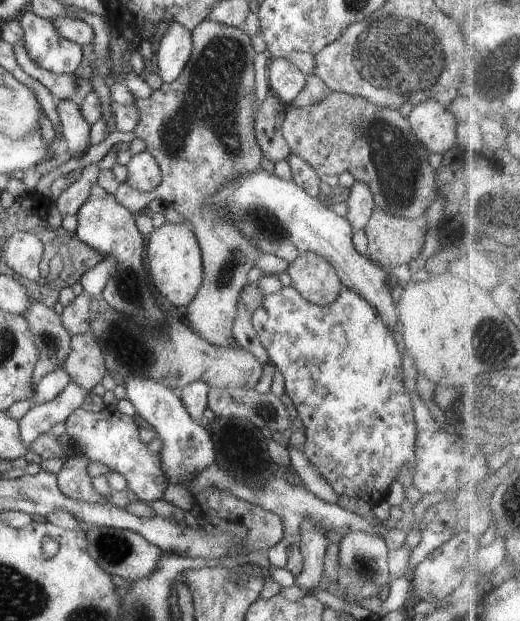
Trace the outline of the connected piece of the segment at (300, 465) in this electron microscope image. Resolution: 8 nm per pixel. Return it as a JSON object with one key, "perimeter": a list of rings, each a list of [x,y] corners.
{"perimeter":[[[289,442],[284,444],[284,447],[288,452],[288,461],[301,478],[305,489],[326,503],[333,505],[338,504],[338,494],[336,494],[332,486],[322,478],[321,474],[318,474],[316,468],[306,460],[306,456],[304,456],[303,452]]]}

